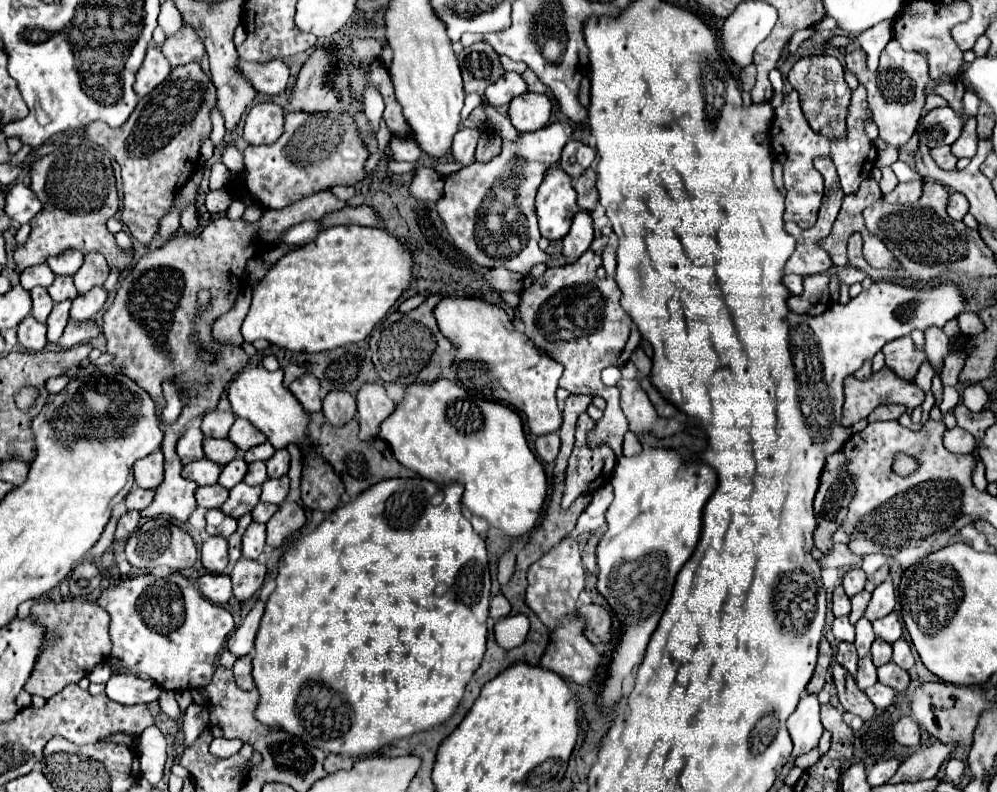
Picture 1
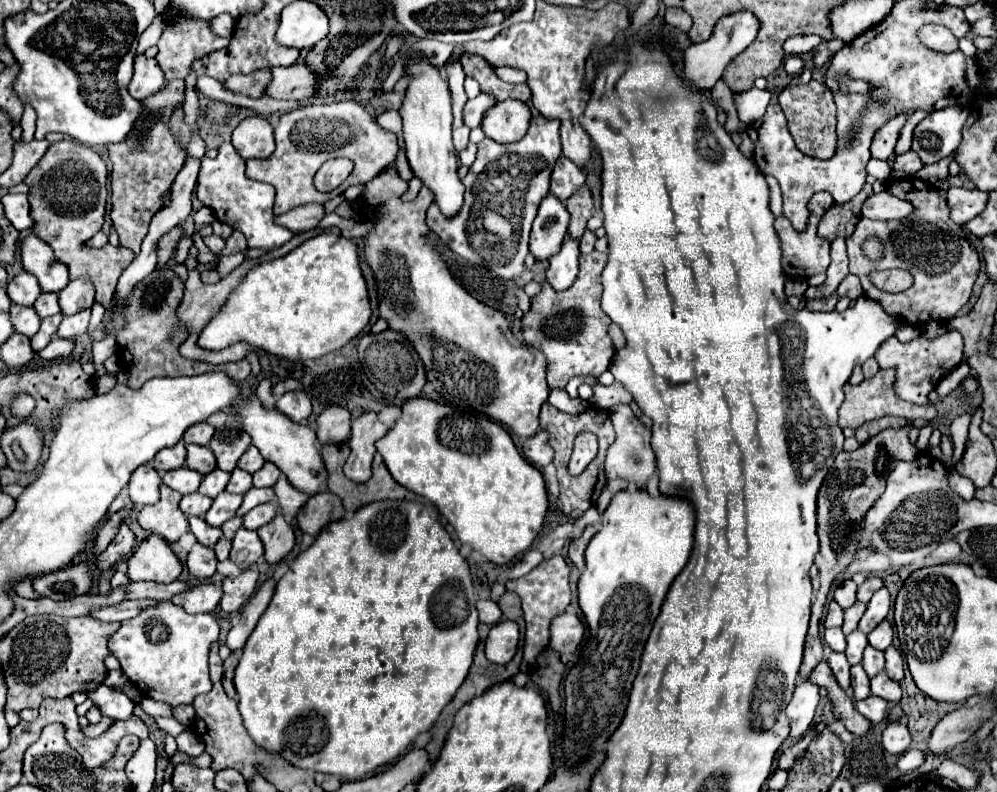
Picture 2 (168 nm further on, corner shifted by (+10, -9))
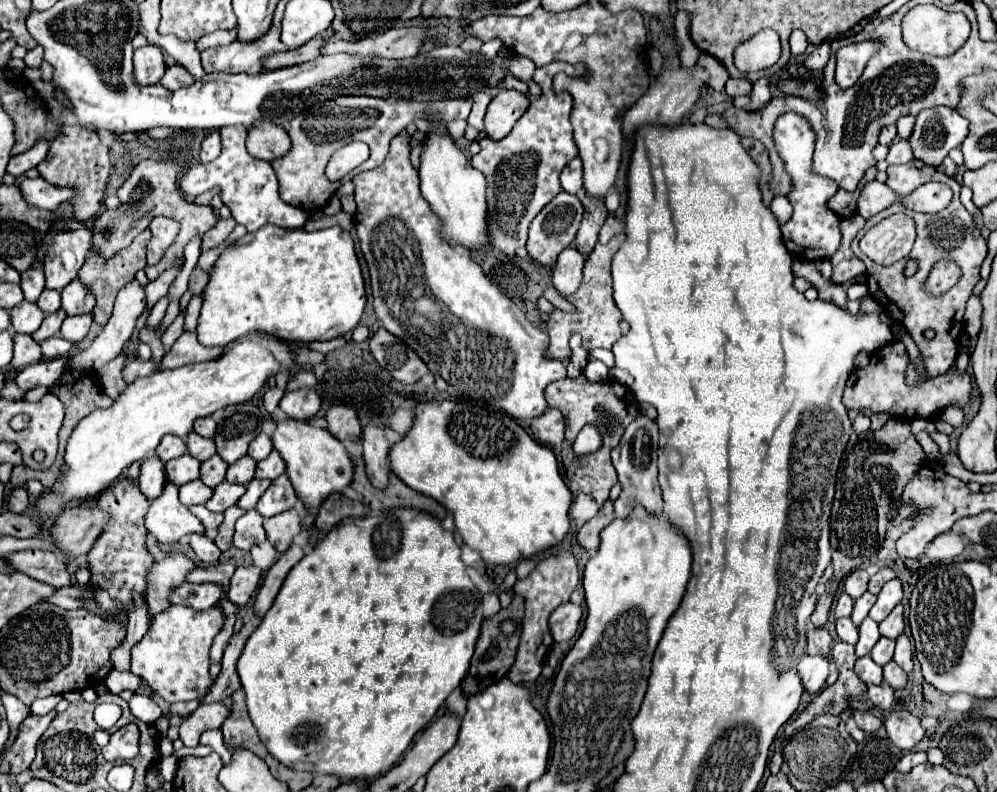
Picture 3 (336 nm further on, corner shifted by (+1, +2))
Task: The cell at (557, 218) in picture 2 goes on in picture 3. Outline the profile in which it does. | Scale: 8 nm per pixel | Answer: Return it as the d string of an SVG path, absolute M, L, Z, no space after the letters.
M561 191L551 203L545 205L545 209L541 209L541 213L529 225L529 241L527 241L529 257L541 265L555 263L559 253L575 241L581 217L583 217L583 205L579 197Z

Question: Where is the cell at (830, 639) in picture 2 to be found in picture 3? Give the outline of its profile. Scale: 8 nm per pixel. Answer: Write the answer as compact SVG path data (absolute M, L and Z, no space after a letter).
M837 619L837 635L841 641L847 641L851 645L857 643L857 627L851 623L851 619Z

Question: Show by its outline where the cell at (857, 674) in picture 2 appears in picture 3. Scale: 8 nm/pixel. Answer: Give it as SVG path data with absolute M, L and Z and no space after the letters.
M869 655L857 659L857 663L855 663L855 673L857 673L859 679L865 681L867 685L869 685L869 683L879 685L879 683L883 681L883 677L881 677L881 667L877 667L875 661L873 661Z

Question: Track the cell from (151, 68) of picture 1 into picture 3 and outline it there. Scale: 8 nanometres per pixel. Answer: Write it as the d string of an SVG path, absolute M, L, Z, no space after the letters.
M145 45L141 49L135 49L133 65L135 65L135 81L139 85L157 85L167 71L167 61L163 57L163 51L155 45Z

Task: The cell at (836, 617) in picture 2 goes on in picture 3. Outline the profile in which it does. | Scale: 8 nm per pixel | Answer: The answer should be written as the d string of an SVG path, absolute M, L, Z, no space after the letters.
M841 593L835 605L835 617L849 617L853 611L853 599L847 593Z

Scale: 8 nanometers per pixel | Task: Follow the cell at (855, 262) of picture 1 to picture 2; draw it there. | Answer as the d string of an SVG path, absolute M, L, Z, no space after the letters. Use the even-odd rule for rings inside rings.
M908 180L908 200L918 208L918 212L908 220L878 222L860 218L854 234L846 240L850 272L860 278L864 294L870 300L878 300L878 304L888 314L898 316L898 320L902 320L904 324L922 326L928 320L946 322L968 302L972 286L980 272L980 258L978 252L968 244L964 228L950 220L950 208L946 196L942 196L938 188L932 188L922 180ZM868 236L878 236L882 242L886 242L886 256L878 262L870 262L868 258L864 258L860 250L862 242ZM890 268L910 270L914 276L914 284L906 292L898 294L878 290L870 282L870 272L890 270Z

